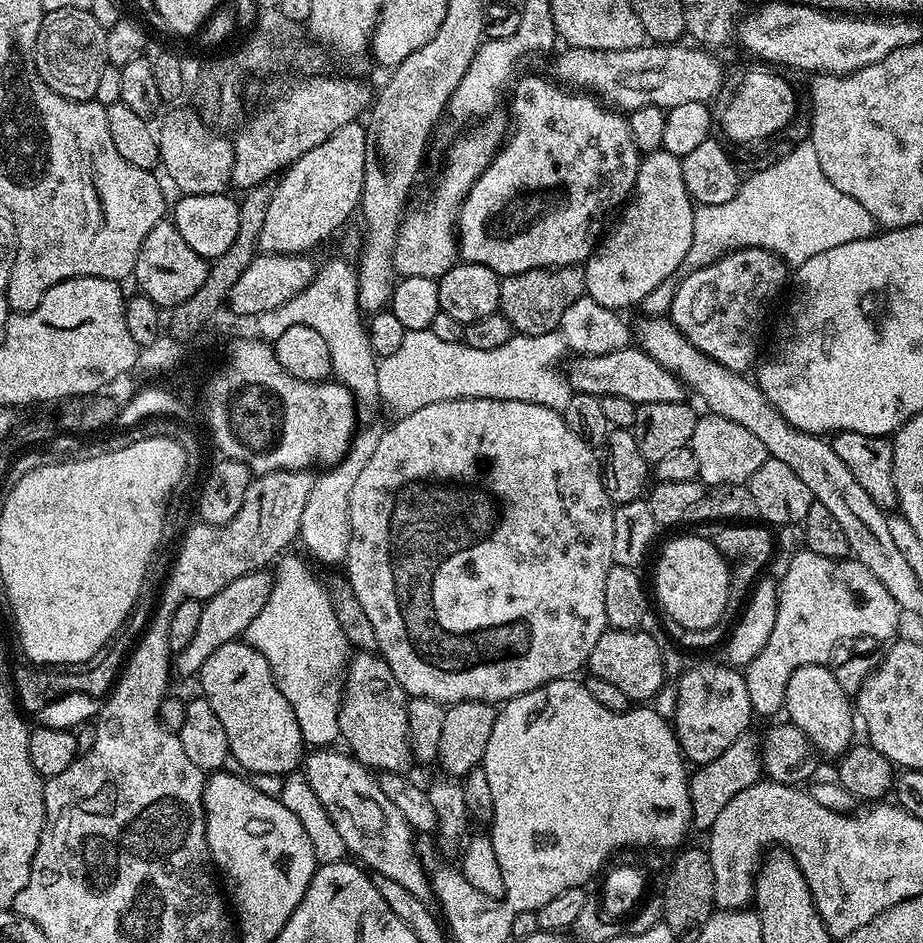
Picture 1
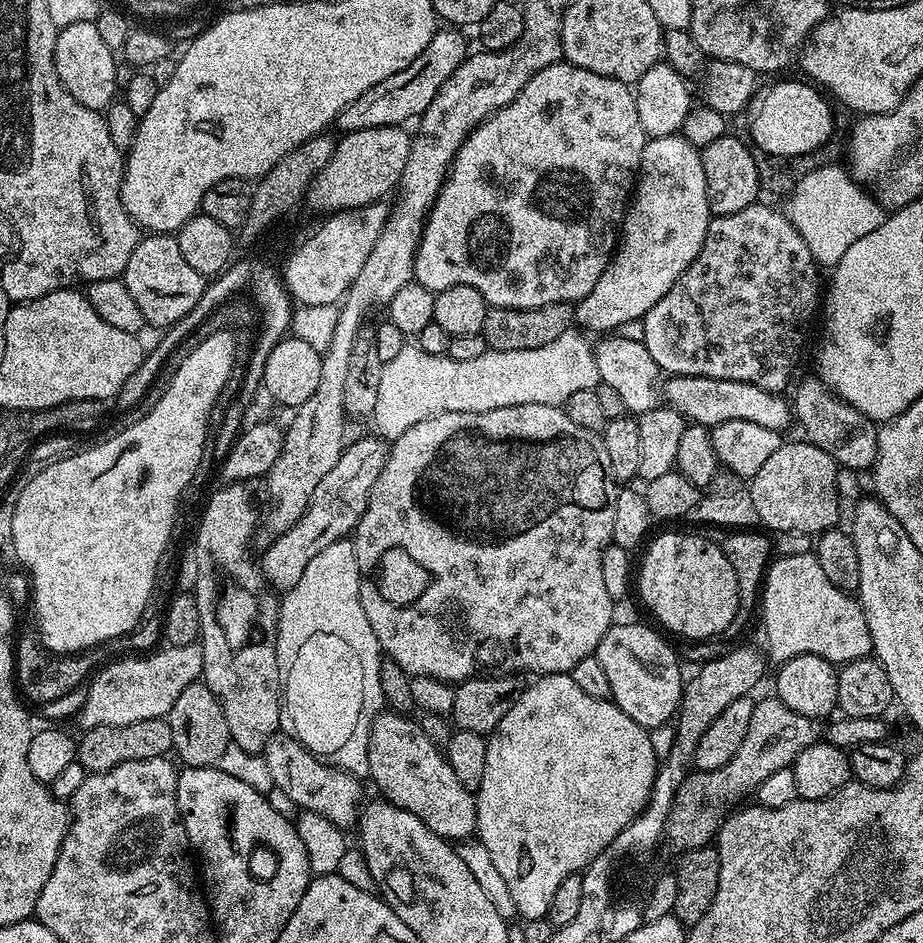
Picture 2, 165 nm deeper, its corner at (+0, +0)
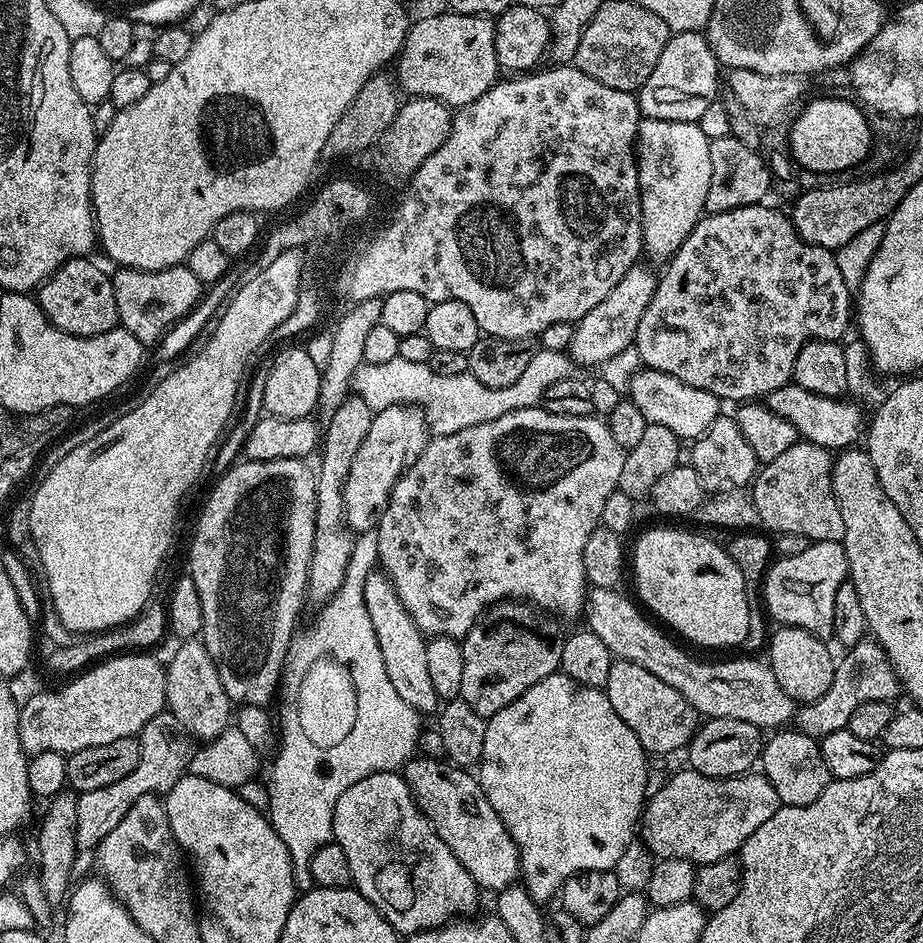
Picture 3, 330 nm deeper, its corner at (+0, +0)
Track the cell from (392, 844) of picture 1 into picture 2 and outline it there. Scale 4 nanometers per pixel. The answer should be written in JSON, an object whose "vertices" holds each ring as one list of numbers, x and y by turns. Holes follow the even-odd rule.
{"vertices":[[283,731,271,736,262,755,272,775,274,787,289,795,297,809,318,813,342,830,348,830,348,827,357,823,364,797,362,798,362,786,357,781,359,779,353,773,318,759,300,740]]}

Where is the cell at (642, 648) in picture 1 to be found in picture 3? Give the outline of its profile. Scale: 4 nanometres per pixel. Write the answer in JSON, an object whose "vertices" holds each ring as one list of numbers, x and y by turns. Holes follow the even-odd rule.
{"vertices":[[613,659,610,666,610,678,603,691,608,693,610,706,634,730,638,742,643,746,645,753,676,752,685,747,695,736,698,727,698,714,674,686,666,686,662,678,650,674,642,666,629,660]]}

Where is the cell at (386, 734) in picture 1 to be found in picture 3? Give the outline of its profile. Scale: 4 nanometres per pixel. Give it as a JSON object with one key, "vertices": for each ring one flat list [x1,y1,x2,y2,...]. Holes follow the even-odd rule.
{"vertices":[[409,759,402,769,412,797,420,813,434,826,438,838,442,838,442,842,450,846,454,858,466,866,476,887,481,890,489,888,492,894,497,894,515,885,520,876,520,855,516,843,514,838,510,838,502,818,498,818,494,806,490,806,490,798,486,798,479,779,471,771,457,768,443,759,416,759]]}

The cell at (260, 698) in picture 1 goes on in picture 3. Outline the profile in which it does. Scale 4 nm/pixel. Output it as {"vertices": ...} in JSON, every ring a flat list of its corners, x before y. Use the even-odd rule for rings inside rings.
{"vertices":[[278,458,270,462,241,459,232,465,223,476,215,481,212,493,200,512,200,521,196,524,196,533,192,536,192,549,188,552,187,575,192,577,194,586,198,586,198,598,202,601,202,630,200,636,210,654,214,658,214,666,218,670,218,678,222,678,222,686,232,699,233,705,268,706,272,695,277,695,284,671,285,660,288,656,294,637,297,635,296,619,300,616,300,607,306,604,308,591,308,563,312,561,312,547,316,537,316,477,313,469,307,468,303,459,291,460]]}

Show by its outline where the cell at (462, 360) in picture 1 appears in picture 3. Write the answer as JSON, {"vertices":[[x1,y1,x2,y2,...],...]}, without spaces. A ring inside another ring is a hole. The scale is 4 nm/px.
{"vertices":[[539,349,529,357,526,369,517,382,506,387,490,388,469,372,462,375,438,375,430,370,428,364,413,363,396,356,390,362,361,364,356,368,352,388,373,412,400,404,420,408,429,431,435,436,445,436,467,426,478,425,479,422,492,421,516,409,537,407,547,387,565,380,573,372,574,365,567,353],[410,377,426,380,426,386,421,387]]}

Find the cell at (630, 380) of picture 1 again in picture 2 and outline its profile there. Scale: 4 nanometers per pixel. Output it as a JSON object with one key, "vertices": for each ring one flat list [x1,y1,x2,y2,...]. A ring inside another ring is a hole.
{"vertices":[[669,375,662,384,662,396,693,424,711,426,722,422,754,422,778,433,794,420,791,403,781,393,767,392,750,382,734,382,701,376]]}

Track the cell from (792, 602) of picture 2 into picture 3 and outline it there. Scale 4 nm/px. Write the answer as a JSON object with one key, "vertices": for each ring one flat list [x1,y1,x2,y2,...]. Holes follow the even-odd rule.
{"vertices":[[818,540,809,543,808,549,802,554,779,557,769,567,762,585,767,615,771,619,773,616,777,620,775,622,777,625,801,628,821,638,831,637,834,626,834,594,838,594,838,586,842,586,842,582,849,579,849,576,848,559,844,553,843,543,839,540]]}

